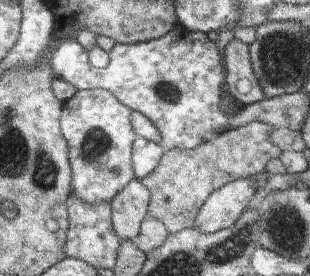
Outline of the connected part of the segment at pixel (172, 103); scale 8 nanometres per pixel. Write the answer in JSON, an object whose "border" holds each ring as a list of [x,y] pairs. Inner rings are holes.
{"border":[[[180,23],[173,26],[171,32],[159,39],[141,43],[116,43],[108,54],[110,62],[107,68],[94,67],[90,64],[88,51],[82,48],[75,38],[69,38],[57,44],[51,56],[51,68],[56,78],[69,82],[75,90],[107,90],[126,108],[145,116],[157,128],[164,150],[178,147],[194,150],[199,147],[199,144],[223,135],[225,130],[229,130],[229,124],[235,118],[235,114],[243,107],[223,90],[223,85],[226,83],[226,72],[223,69],[224,61],[221,60],[216,44],[211,42],[205,33],[191,32]]]}

